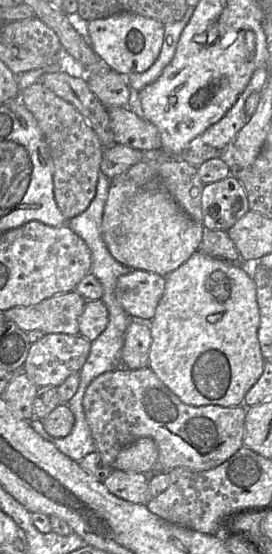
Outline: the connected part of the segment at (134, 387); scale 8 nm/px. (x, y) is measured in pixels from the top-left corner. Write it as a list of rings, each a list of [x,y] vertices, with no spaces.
[[[120,366],[104,372],[91,381],[83,397],[85,417],[103,460],[112,466],[123,448],[141,437],[150,437],[159,450],[156,472],[168,472],[175,467],[204,471],[225,462],[243,446],[247,407],[250,406],[187,405],[148,366],[136,370]]]

